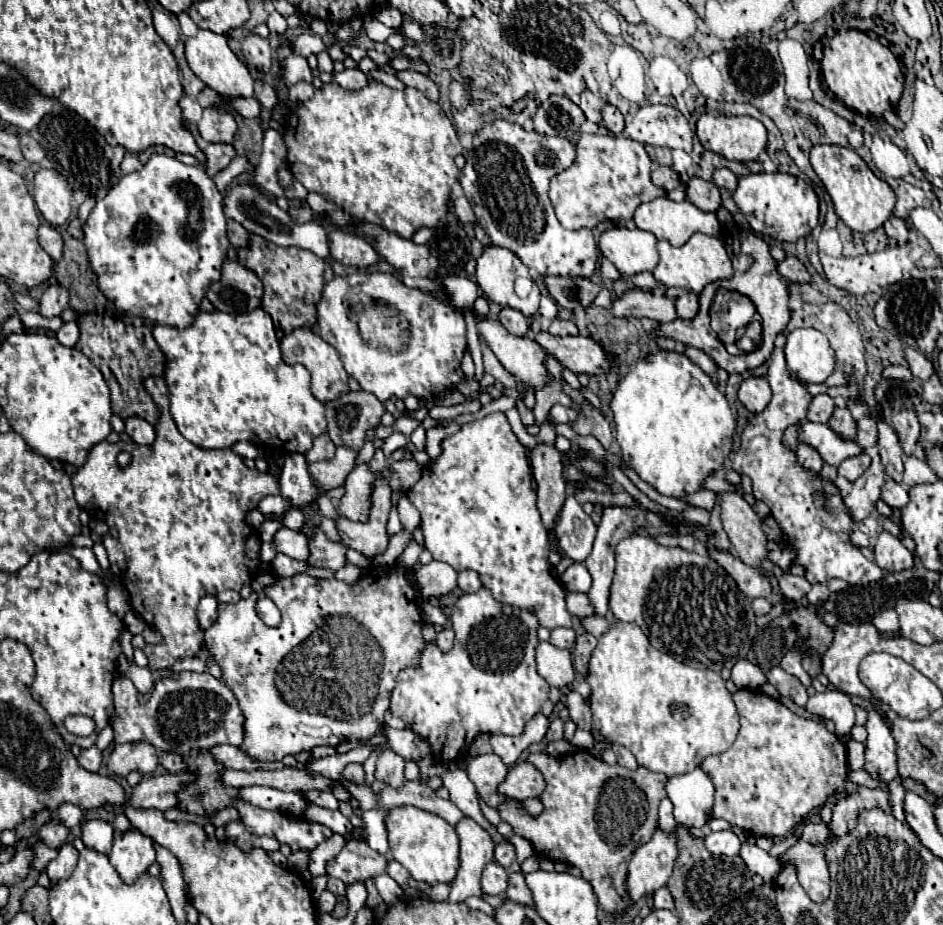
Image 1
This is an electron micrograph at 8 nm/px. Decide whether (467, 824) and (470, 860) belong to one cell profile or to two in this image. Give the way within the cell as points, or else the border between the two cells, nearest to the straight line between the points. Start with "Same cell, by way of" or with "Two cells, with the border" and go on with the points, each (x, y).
Same cell, by way of (467, 842)

